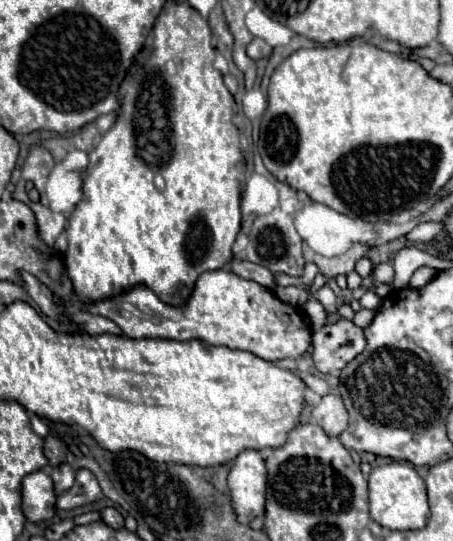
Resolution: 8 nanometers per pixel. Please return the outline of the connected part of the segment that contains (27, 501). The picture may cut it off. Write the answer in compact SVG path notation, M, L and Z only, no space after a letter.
M36 470L22 480L22 512L28 522L50 520L56 512L52 480L46 472Z

